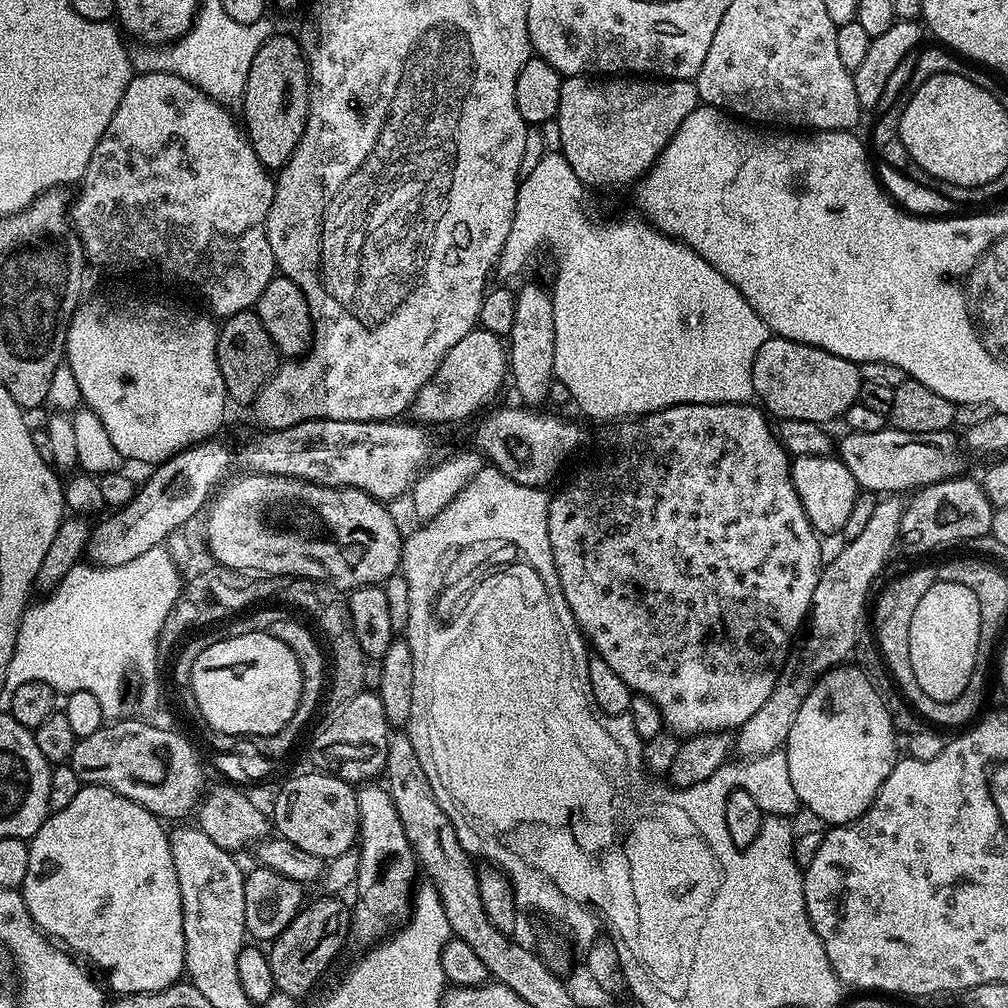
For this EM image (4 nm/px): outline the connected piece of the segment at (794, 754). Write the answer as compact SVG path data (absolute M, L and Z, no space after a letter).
M837 666L830 672L825 672L816 685L810 690L810 694L806 694L806 702L802 702L802 710L798 710L798 718L794 718L794 726L790 726L790 734L788 742L783 749L786 756L786 762L789 763L790 780L793 782L794 791L797 795L799 803L804 808L808 807L814 815L820 820L825 820L825 825L835 826L837 824L849 824L850 821L856 820L866 811L874 802L874 798L878 794L878 790L882 786L882 782L886 782L886 778L894 770L898 759L898 749L896 747L896 738L898 729L892 723L892 713L889 712L884 704L884 697L876 690L875 684L864 675L859 667Z

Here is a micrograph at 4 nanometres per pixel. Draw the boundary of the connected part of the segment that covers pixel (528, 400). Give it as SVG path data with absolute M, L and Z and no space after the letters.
M524 284L515 289L514 326L508 331L506 337L506 351L510 380L516 383L516 392L521 396L523 403L528 406L539 405L539 400L547 401L548 388L554 381L554 306L552 293L547 287L540 284Z

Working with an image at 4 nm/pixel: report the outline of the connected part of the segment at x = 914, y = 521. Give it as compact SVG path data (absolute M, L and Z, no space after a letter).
M960 479L940 480L927 485L911 497L912 501L907 501L900 523L902 544L908 548L940 548L955 540L976 540L991 533L994 509L986 498L983 483L979 479Z

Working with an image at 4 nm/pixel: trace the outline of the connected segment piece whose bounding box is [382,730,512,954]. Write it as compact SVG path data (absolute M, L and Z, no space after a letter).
M396 730L389 735L386 766L382 776L419 867L423 875L425 872L426 875L432 876L428 878L436 888L446 910L453 937L469 943L475 954L480 952L480 944L488 944L488 948L496 948L496 952L500 952L500 948L508 948L512 940L505 933L499 932L488 917L488 909L480 897L481 877L476 876L475 870L472 869L473 859L459 844L450 818L435 800L430 782L427 781L426 773L418 762L418 755L407 731Z

